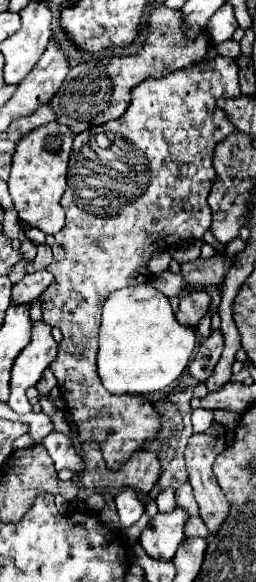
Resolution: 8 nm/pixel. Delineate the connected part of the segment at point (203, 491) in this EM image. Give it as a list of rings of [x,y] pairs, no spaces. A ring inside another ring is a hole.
[[[212,423],[204,433],[194,433],[190,439],[188,439],[188,445],[186,445],[186,451],[184,451],[184,457],[186,457],[186,471],[190,475],[190,485],[194,489],[194,497],[200,505],[200,517],[202,521],[206,523],[206,527],[210,529],[210,533],[216,533],[220,523],[226,519],[228,511],[230,511],[230,503],[226,501],[214,473],[212,473],[212,463],[214,459],[218,457],[218,453],[222,453],[226,449],[226,435],[224,435],[224,427],[220,423]]]

